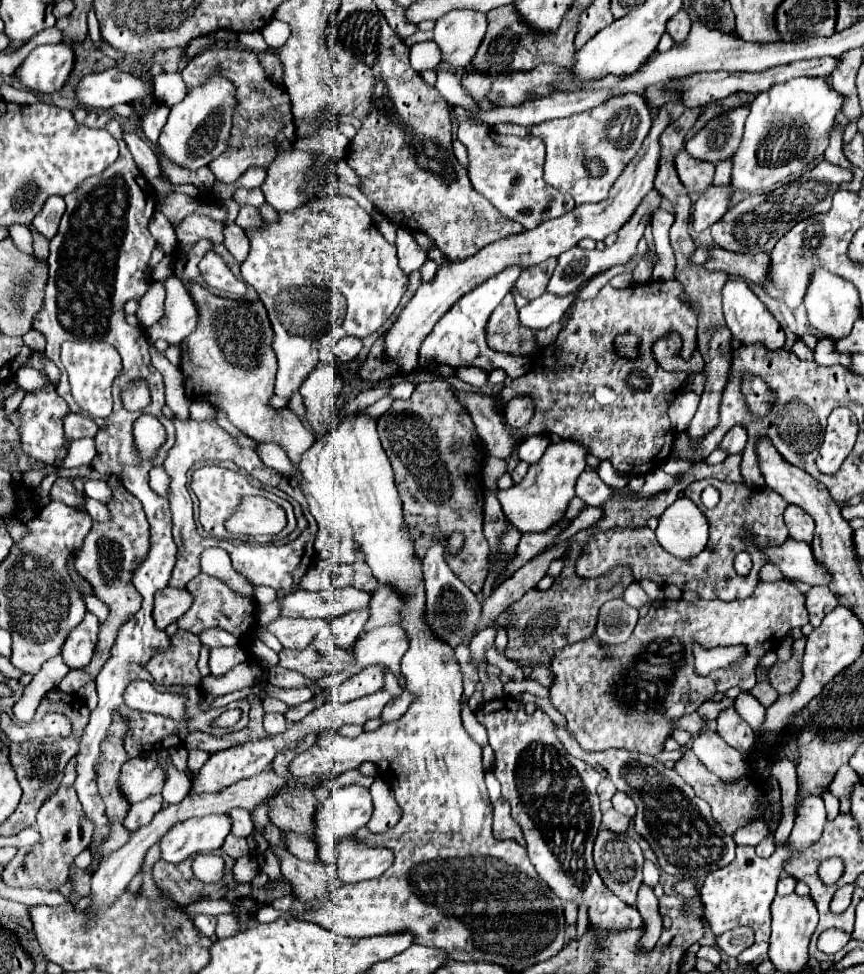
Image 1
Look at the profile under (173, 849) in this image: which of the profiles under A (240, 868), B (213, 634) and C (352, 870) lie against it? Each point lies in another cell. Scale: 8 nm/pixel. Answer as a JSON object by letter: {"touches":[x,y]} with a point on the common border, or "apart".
{"A":"apart","B":"apart","C":"apart"}

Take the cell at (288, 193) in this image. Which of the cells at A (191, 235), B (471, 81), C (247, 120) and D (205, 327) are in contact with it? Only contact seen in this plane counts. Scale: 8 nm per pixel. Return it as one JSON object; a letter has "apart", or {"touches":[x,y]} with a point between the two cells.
{"A":"apart","B":"apart","C":{"touches":[276,154]},"D":"apart"}

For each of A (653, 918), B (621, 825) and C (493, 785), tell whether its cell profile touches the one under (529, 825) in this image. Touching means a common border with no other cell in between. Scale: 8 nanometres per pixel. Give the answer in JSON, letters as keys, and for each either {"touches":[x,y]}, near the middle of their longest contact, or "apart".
{"A":{"touches":[640,915]},"B":{"touches":[601,820]},"C":{"touches":[498,782]}}

